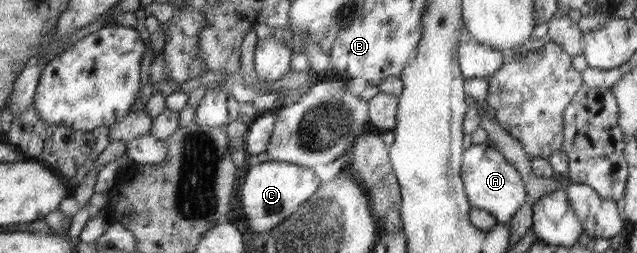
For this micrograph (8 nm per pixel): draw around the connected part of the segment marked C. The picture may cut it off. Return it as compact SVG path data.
M272 160L252 162L246 166L244 183L240 185L240 207L248 227L254 233L268 234L311 200L321 184L320 178L308 167Z

